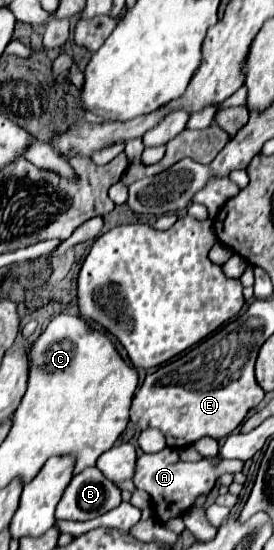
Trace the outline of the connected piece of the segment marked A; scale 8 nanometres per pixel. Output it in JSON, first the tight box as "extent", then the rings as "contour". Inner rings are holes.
{"extent":[133,447,244,523],"contour":[[[167,447],[167,449],[159,451],[159,453],[153,453],[153,455],[141,453],[137,457],[133,483],[135,483],[135,489],[143,489],[145,493],[149,493],[151,503],[153,503],[151,507],[153,507],[153,511],[157,515],[155,519],[159,523],[167,523],[169,519],[183,517],[193,507],[193,503],[197,501],[197,497],[211,493],[211,489],[215,487],[217,477],[229,472],[241,472],[243,466],[244,462],[237,459],[223,459],[219,465],[213,465],[207,459],[201,459],[197,463],[185,463],[185,461],[179,459],[179,451],[177,449]],[[179,493],[181,493],[181,497],[177,497]],[[193,493],[195,493],[195,497],[193,497]]]}

